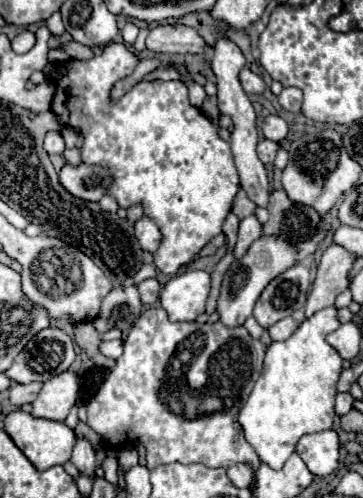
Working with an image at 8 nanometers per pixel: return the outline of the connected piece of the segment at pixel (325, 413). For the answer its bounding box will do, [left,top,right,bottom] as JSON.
[238,307,342,469]

